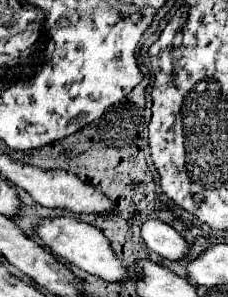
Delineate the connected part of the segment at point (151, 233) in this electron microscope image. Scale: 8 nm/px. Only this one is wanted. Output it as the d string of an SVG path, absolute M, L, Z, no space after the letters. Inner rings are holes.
M147 220L141 226L141 238L145 240L147 248L157 252L167 260L183 260L189 254L189 244L161 220Z

